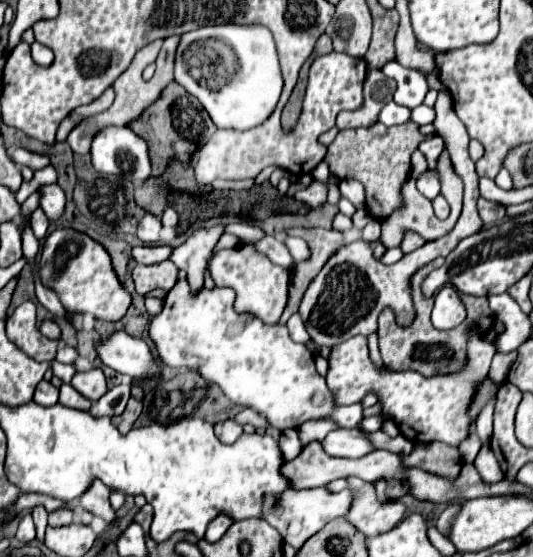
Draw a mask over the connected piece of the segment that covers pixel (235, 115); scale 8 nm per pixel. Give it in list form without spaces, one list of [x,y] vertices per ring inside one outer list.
[[[259,24],[207,26],[183,34],[175,58],[175,80],[203,104],[217,128],[239,132],[263,124],[283,92],[283,72],[273,36]]]

